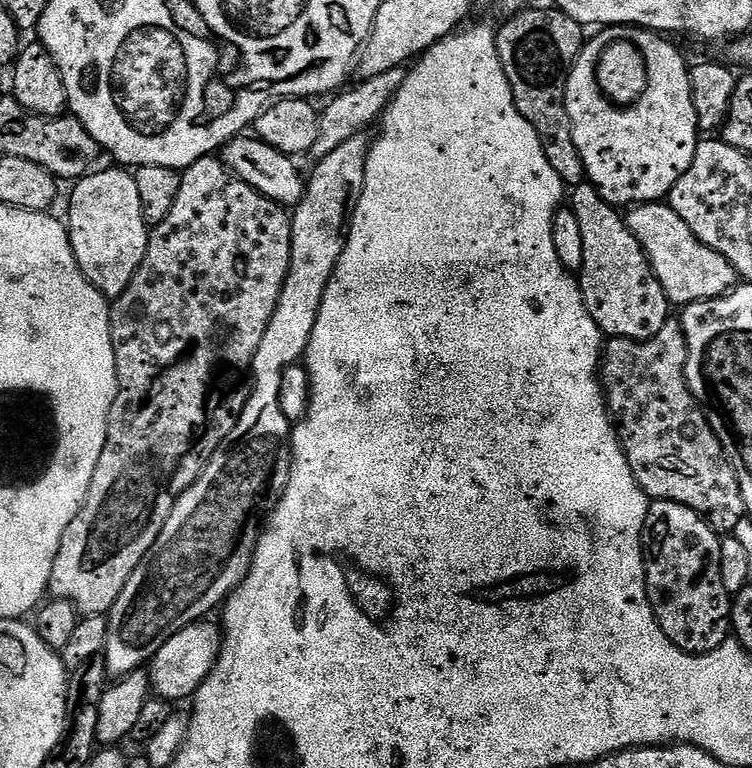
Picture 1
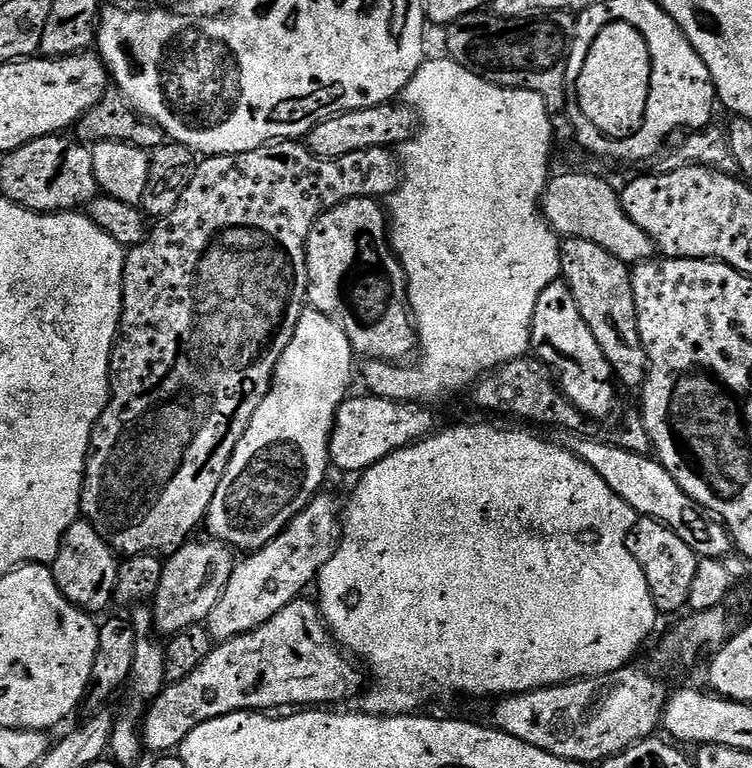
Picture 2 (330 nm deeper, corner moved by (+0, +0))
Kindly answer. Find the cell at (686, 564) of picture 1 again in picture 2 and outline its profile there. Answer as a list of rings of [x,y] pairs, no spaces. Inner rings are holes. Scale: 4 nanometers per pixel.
[[[641,516],[637,519],[635,526],[628,532],[628,549],[630,554],[634,554],[634,562],[642,566],[642,574],[646,574],[646,582],[650,586],[650,594],[656,603],[657,613],[680,612],[688,608],[690,598],[690,585],[694,583],[694,570],[698,570],[698,557],[682,538],[674,530],[670,530],[662,522],[658,522],[649,516]]]

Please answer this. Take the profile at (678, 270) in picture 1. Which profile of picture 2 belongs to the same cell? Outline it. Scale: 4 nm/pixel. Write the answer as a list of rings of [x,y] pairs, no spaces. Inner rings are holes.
[[[564,172],[561,176],[553,175],[544,187],[542,211],[546,222],[554,229],[556,235],[561,238],[573,236],[574,238],[586,238],[586,242],[595,242],[602,246],[602,250],[610,250],[614,258],[629,266],[643,264],[644,261],[653,259],[657,255],[656,243],[648,237],[646,230],[634,226],[620,205],[620,193],[614,187],[611,188],[600,176],[591,176],[588,172]]]

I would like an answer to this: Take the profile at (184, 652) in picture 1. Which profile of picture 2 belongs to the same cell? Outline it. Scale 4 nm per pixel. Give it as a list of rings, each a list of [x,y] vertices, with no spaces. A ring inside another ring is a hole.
[[[318,494],[314,497],[304,507],[304,511],[299,512],[284,527],[282,534],[278,534],[278,538],[274,538],[266,546],[259,548],[257,552],[245,555],[244,561],[241,564],[239,561],[233,567],[230,582],[226,582],[226,590],[222,594],[222,598],[214,606],[214,610],[208,615],[206,621],[208,633],[212,635],[213,641],[233,640],[236,636],[241,636],[258,626],[262,626],[270,618],[274,618],[274,614],[278,614],[278,610],[282,610],[282,606],[286,606],[290,601],[297,599],[303,593],[300,591],[311,580],[313,583],[319,577],[320,571],[324,569],[326,562],[330,562],[330,558],[340,545],[342,535],[342,508],[336,505],[334,497],[324,495]]]

